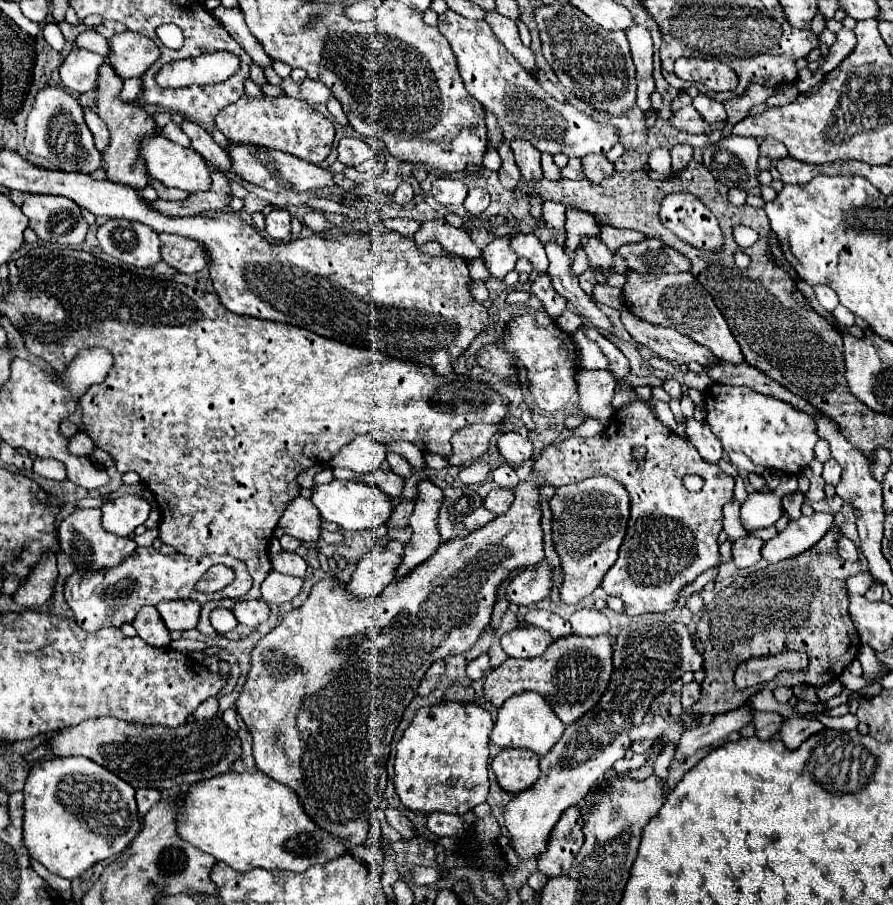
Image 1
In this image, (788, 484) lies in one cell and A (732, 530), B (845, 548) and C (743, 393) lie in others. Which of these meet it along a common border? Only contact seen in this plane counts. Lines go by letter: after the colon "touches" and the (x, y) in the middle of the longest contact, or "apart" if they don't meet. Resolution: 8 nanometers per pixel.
A: touches (740, 520)
B: apart
C: touches (787, 473)

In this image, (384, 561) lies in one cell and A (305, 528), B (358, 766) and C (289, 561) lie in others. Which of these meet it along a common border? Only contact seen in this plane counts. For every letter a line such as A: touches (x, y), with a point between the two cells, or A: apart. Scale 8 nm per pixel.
A: apart
B: touches (366, 597)
C: apart

